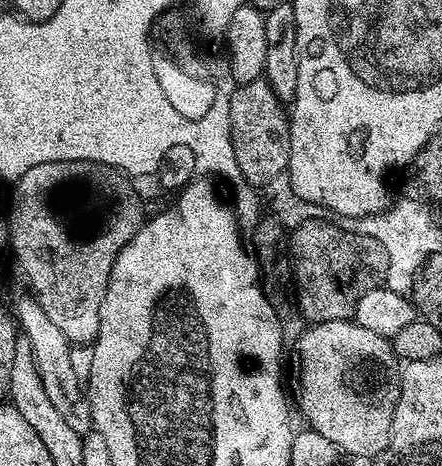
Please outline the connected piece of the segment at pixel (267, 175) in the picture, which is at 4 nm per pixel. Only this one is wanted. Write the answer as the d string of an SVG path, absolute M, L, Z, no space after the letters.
M264 78L234 87L229 99L229 133L235 162L239 162L239 170L243 170L243 178L248 184L262 186L286 175L289 166L289 118L286 105Z

